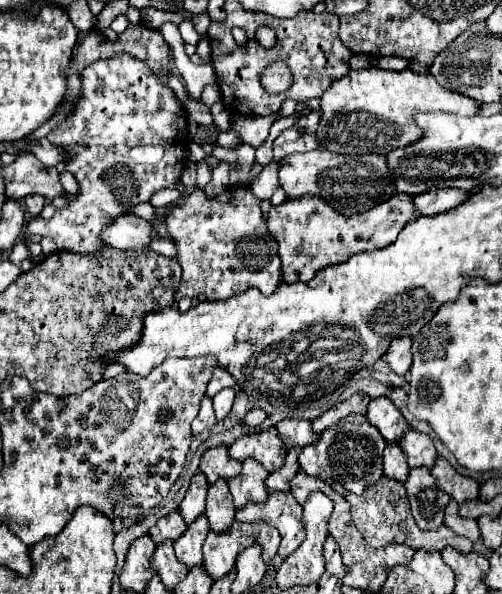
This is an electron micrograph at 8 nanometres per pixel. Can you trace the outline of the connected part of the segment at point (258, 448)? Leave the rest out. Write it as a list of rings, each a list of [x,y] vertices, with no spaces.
[[[270,427],[262,433],[252,433],[252,435],[244,435],[244,437],[236,439],[234,445],[228,449],[228,453],[236,461],[256,459],[258,463],[264,465],[264,469],[268,473],[272,473],[278,467],[282,467],[282,463],[284,463],[286,449],[284,451],[282,449],[284,449],[284,443],[280,441],[276,427]]]

